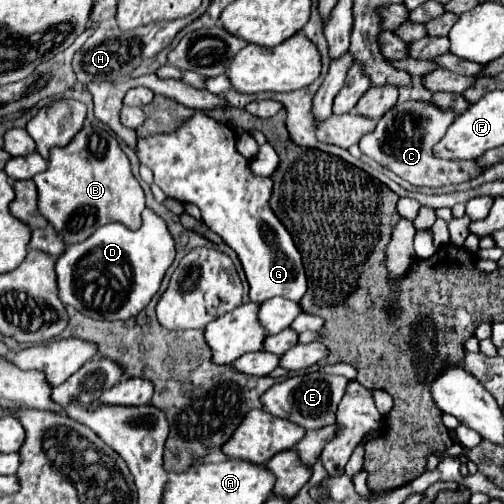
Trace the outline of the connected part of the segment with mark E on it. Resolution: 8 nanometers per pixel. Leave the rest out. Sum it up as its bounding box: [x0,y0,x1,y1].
[262,370,348,430]

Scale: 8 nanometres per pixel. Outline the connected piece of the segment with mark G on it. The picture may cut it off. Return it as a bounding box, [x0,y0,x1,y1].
[136,112,308,304]

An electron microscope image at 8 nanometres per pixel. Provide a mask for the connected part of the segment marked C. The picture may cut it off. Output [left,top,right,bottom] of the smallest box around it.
[358,100,482,188]

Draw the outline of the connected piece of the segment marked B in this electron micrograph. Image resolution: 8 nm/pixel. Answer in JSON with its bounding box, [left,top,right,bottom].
[34,124,144,244]

